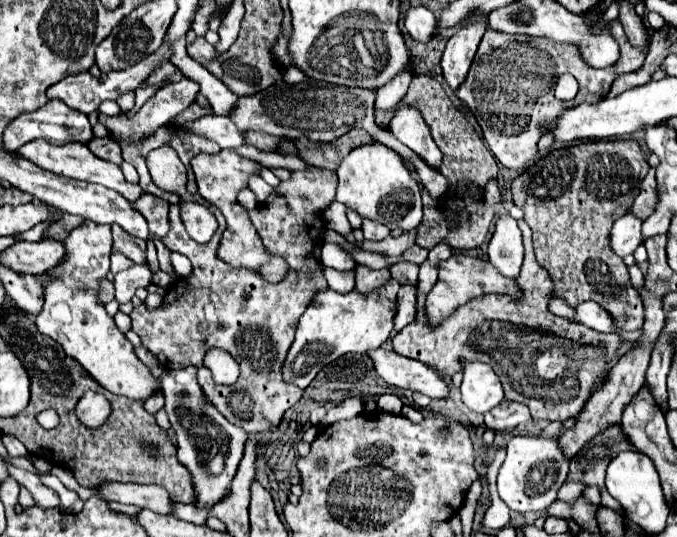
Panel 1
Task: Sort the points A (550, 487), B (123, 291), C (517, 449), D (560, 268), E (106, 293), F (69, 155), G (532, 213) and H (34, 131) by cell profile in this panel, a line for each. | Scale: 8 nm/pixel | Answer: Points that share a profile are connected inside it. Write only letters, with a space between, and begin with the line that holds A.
A C
B
D G
E
F
H

